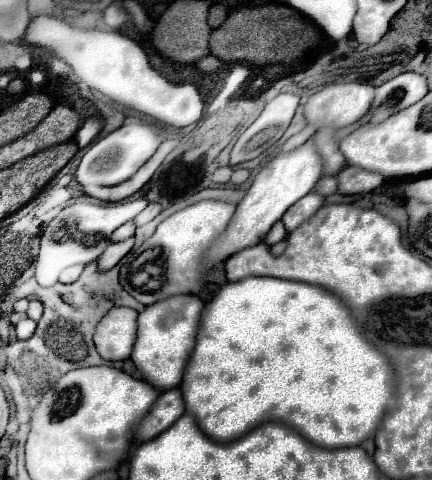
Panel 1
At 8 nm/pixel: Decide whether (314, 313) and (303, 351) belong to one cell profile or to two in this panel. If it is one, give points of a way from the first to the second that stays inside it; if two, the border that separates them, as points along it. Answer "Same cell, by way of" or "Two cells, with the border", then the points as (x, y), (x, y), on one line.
Same cell, by way of (304, 351)

